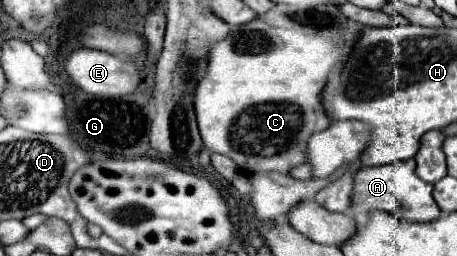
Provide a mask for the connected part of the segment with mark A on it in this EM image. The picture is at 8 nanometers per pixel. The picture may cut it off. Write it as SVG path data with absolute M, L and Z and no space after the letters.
M391 162L385 166L365 166L355 172L355 184L351 192L351 214L359 226L367 224L367 212L383 210L405 222L433 222L441 216L437 202L433 200L433 186L423 182L415 174L415 162Z

